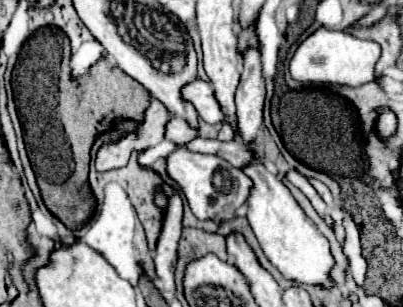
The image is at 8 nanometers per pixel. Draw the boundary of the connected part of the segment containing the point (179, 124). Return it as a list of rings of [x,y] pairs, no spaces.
[[[171,116],[171,120],[167,122],[167,128],[165,128],[165,138],[169,142],[175,142],[175,144],[185,144],[189,140],[193,140],[197,136],[197,132],[187,126],[185,120],[177,118],[177,116]]]

